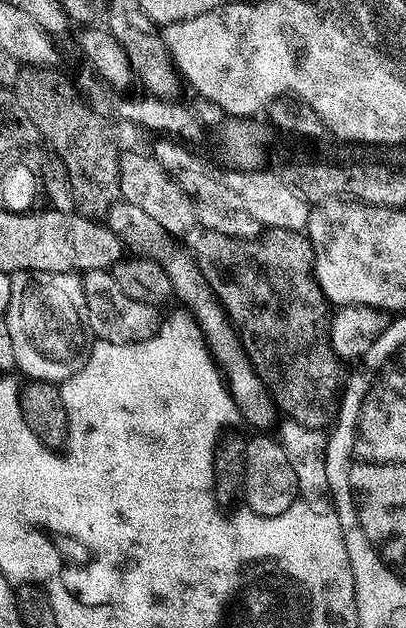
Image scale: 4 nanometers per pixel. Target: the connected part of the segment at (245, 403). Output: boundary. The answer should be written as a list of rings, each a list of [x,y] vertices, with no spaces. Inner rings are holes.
[[[125,201],[114,202],[109,208],[109,212],[105,215],[105,224],[110,228],[112,232],[118,237],[122,238],[124,243],[128,247],[131,246],[138,255],[141,256],[151,256],[156,252],[154,251],[154,246],[159,246],[159,250],[163,255],[158,255],[157,261],[162,264],[165,268],[165,276],[169,276],[169,284],[171,285],[171,293],[176,299],[180,298],[182,305],[186,307],[190,313],[195,315],[196,321],[199,323],[199,327],[203,330],[205,341],[208,345],[208,349],[211,351],[215,361],[221,364],[222,375],[225,377],[225,383],[228,390],[231,391],[231,396],[239,406],[239,412],[242,419],[246,420],[253,426],[256,426],[256,431],[267,432],[267,430],[276,425],[277,417],[277,407],[271,397],[271,391],[265,386],[259,390],[259,386],[251,386],[251,390],[247,390],[247,378],[243,378],[243,357],[247,355],[247,351],[243,345],[243,339],[241,337],[240,331],[236,329],[230,318],[227,316],[227,311],[223,309],[223,305],[219,303],[219,299],[215,297],[215,293],[211,291],[211,288],[205,276],[201,272],[199,265],[195,263],[194,253],[188,252],[187,254],[183,250],[175,250],[175,246],[172,237],[168,234],[165,228],[161,228],[161,224],[157,224],[157,220],[153,220],[153,216],[149,216],[148,213],[142,208],[136,208],[135,205],[129,204]]]

